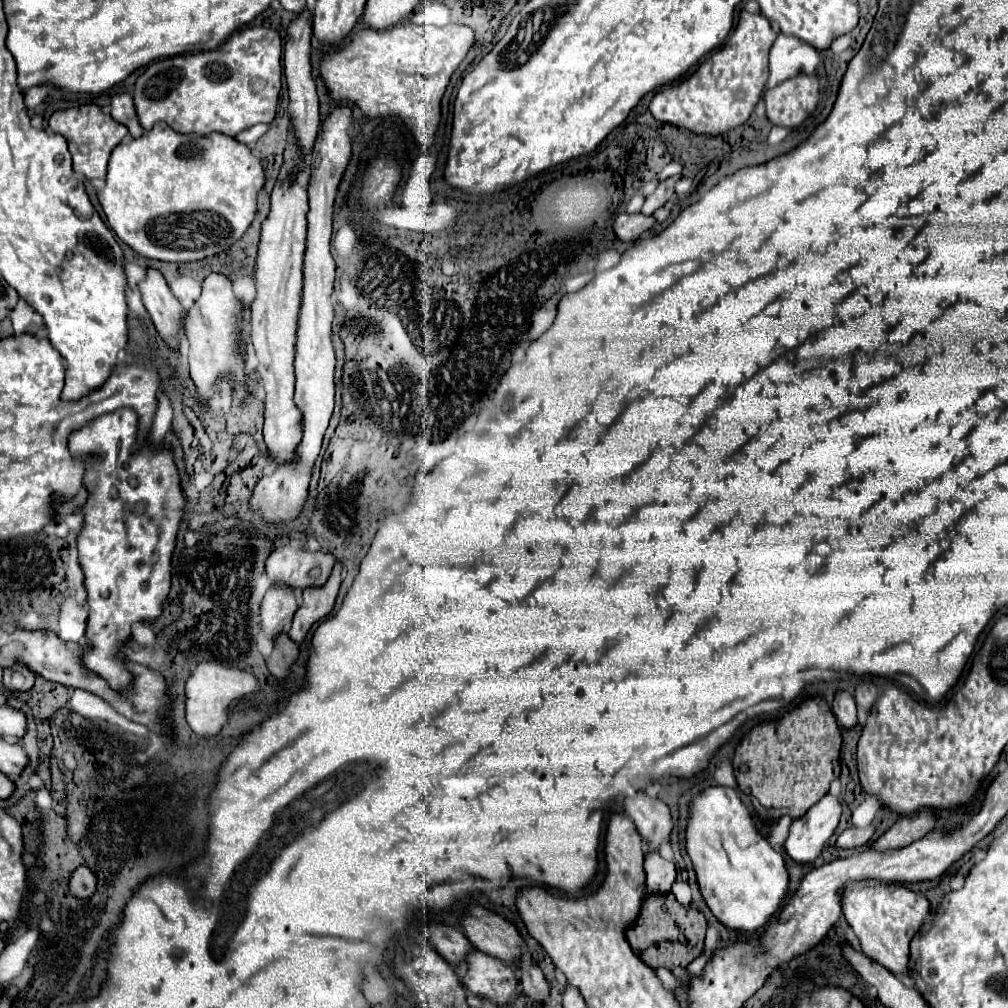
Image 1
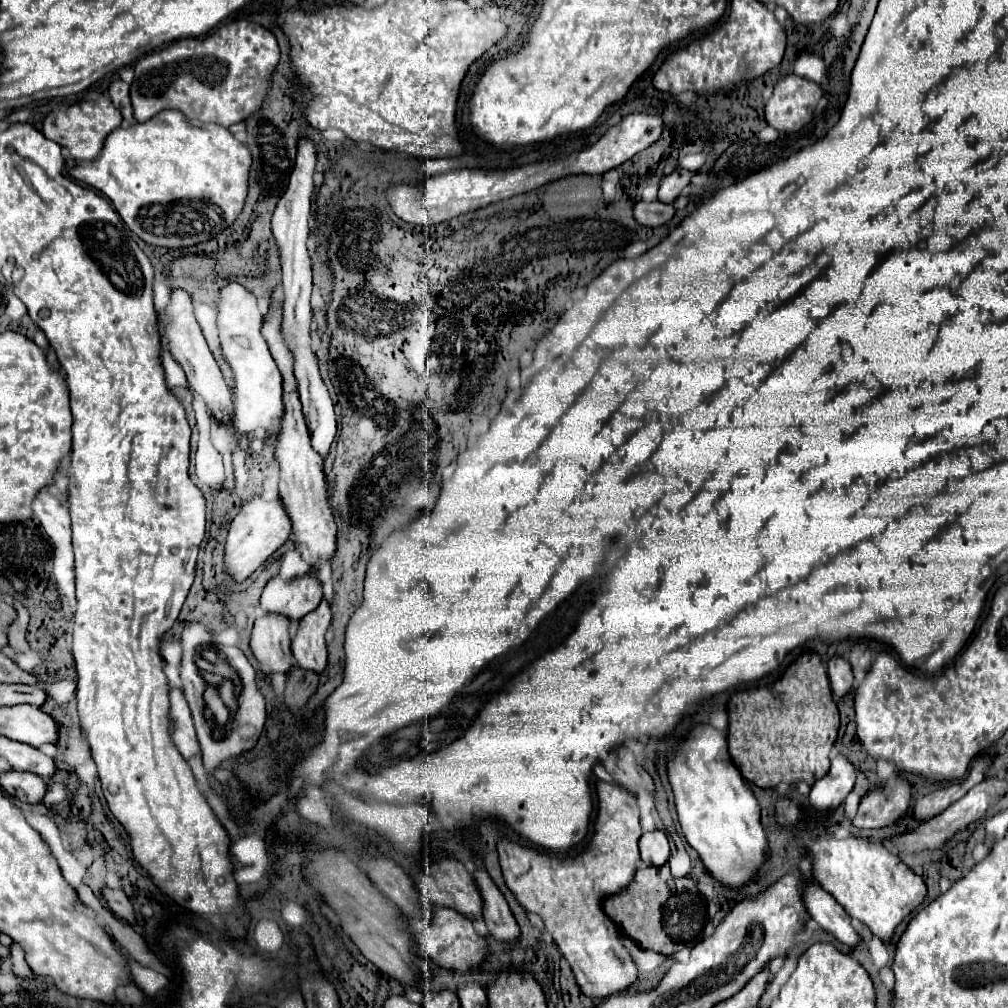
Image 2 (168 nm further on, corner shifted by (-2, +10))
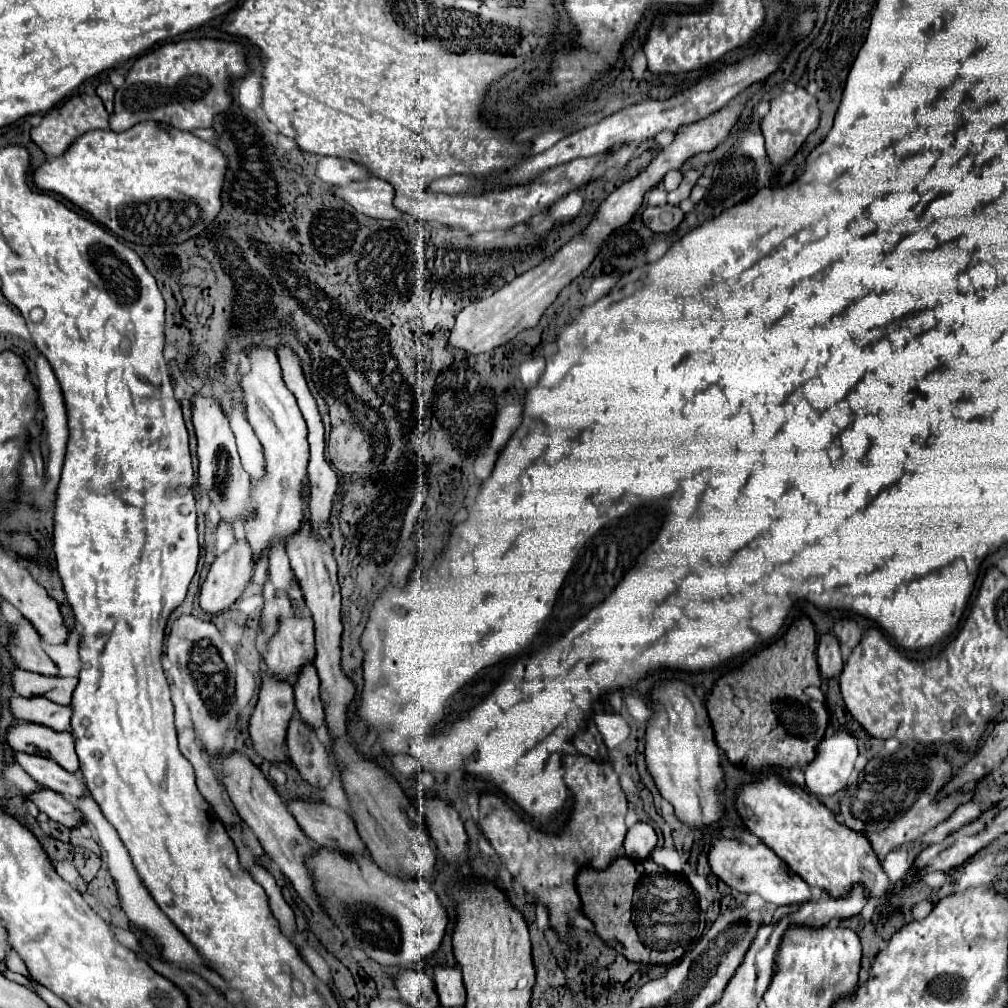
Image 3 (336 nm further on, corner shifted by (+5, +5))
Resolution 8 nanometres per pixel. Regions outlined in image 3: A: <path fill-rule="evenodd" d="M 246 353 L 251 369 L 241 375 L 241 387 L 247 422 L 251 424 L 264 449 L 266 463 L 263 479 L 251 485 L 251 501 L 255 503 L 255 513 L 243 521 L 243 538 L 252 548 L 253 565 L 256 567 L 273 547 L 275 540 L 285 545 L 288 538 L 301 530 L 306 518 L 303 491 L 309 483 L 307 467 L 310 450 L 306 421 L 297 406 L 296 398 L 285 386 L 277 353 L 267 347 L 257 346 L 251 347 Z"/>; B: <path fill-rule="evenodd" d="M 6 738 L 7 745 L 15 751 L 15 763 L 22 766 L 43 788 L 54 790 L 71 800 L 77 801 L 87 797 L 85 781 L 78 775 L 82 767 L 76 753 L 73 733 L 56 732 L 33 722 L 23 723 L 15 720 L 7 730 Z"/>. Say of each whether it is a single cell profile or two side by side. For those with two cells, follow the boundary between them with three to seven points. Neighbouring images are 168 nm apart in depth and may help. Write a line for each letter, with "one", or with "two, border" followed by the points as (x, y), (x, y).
A: one
B: two, border (15, 751), (46, 755), (65, 769), (77, 774)

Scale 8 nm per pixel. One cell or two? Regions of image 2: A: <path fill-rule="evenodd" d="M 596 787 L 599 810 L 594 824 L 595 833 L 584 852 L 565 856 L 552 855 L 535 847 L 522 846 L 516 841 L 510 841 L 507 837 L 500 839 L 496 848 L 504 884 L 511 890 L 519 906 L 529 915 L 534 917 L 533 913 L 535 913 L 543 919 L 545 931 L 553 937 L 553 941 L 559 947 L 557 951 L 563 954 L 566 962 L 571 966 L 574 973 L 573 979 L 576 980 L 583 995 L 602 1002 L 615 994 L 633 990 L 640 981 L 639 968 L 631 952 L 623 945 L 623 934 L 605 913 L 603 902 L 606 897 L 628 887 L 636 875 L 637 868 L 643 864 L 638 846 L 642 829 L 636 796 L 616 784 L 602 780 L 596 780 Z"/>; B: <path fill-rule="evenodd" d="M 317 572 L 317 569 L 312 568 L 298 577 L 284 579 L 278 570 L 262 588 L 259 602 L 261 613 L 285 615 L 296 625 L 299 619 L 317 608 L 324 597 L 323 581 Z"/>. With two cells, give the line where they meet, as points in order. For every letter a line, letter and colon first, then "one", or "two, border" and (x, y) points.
A: one
B: one

